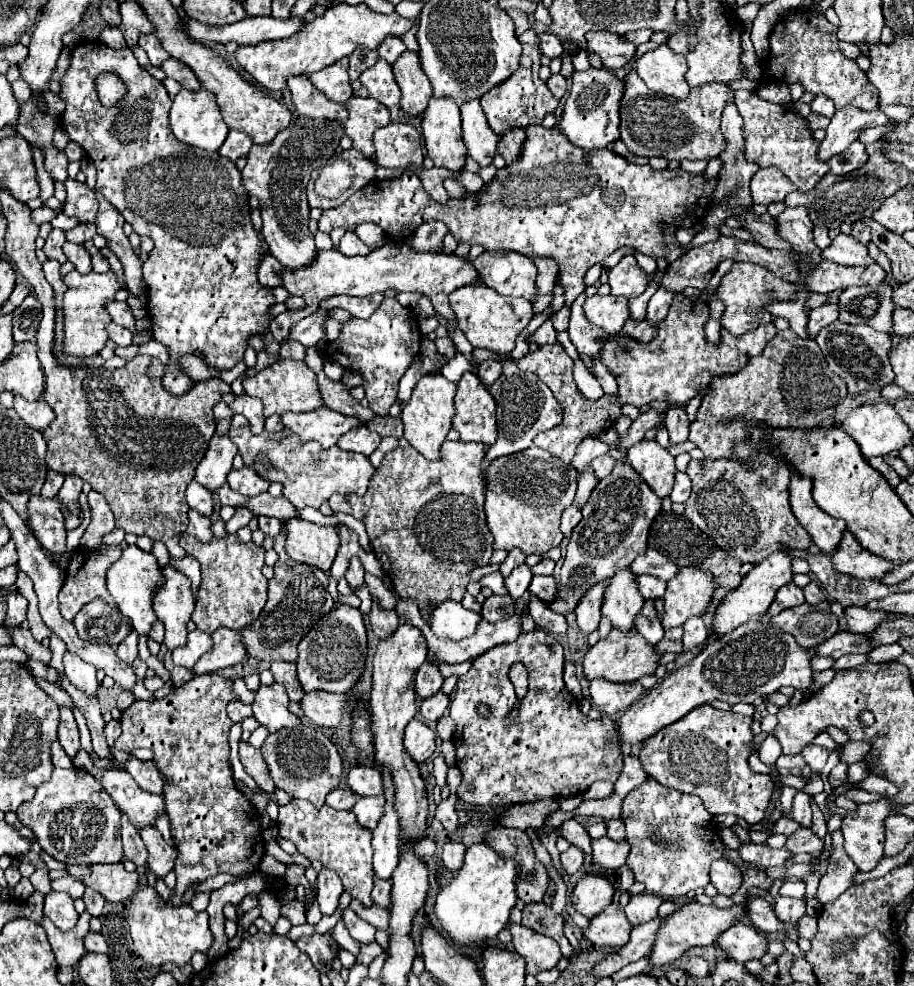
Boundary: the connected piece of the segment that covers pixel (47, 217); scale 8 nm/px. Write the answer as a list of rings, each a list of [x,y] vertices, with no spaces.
[[[40,207],[31,212],[32,220],[37,224],[41,225],[46,222],[50,222],[58,213],[48,207]]]

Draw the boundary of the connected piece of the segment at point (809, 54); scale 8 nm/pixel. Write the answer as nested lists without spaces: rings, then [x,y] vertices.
[[[815,10],[789,14],[785,20],[777,22],[771,30],[769,36],[771,50],[763,64],[759,82],[779,80],[785,82],[787,86],[799,82],[805,88],[805,92],[823,94],[831,98],[837,110],[841,110],[847,104],[855,104],[857,108],[863,110],[875,110],[877,88],[873,88],[865,72],[853,60],[847,60],[839,52],[839,40],[835,32],[837,32],[835,26],[825,18],[825,14],[819,14]]]

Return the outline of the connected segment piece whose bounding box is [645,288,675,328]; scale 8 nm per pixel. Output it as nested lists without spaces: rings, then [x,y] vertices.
[[[659,288],[659,290],[651,296],[651,300],[649,300],[649,304],[647,304],[647,316],[645,316],[645,318],[649,318],[649,322],[653,324],[653,328],[657,328],[659,322],[667,316],[669,304],[671,304],[673,296],[675,296],[675,292],[667,292],[665,288]]]

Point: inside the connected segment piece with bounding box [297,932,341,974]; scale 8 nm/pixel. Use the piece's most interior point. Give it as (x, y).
(322, 949)

